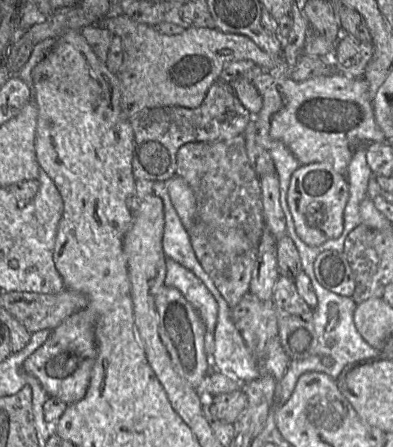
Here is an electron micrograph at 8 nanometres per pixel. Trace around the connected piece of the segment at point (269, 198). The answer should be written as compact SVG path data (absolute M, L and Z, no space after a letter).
M276 174L260 177L260 186L266 226L275 239L281 238L286 235L286 218L281 207Z

